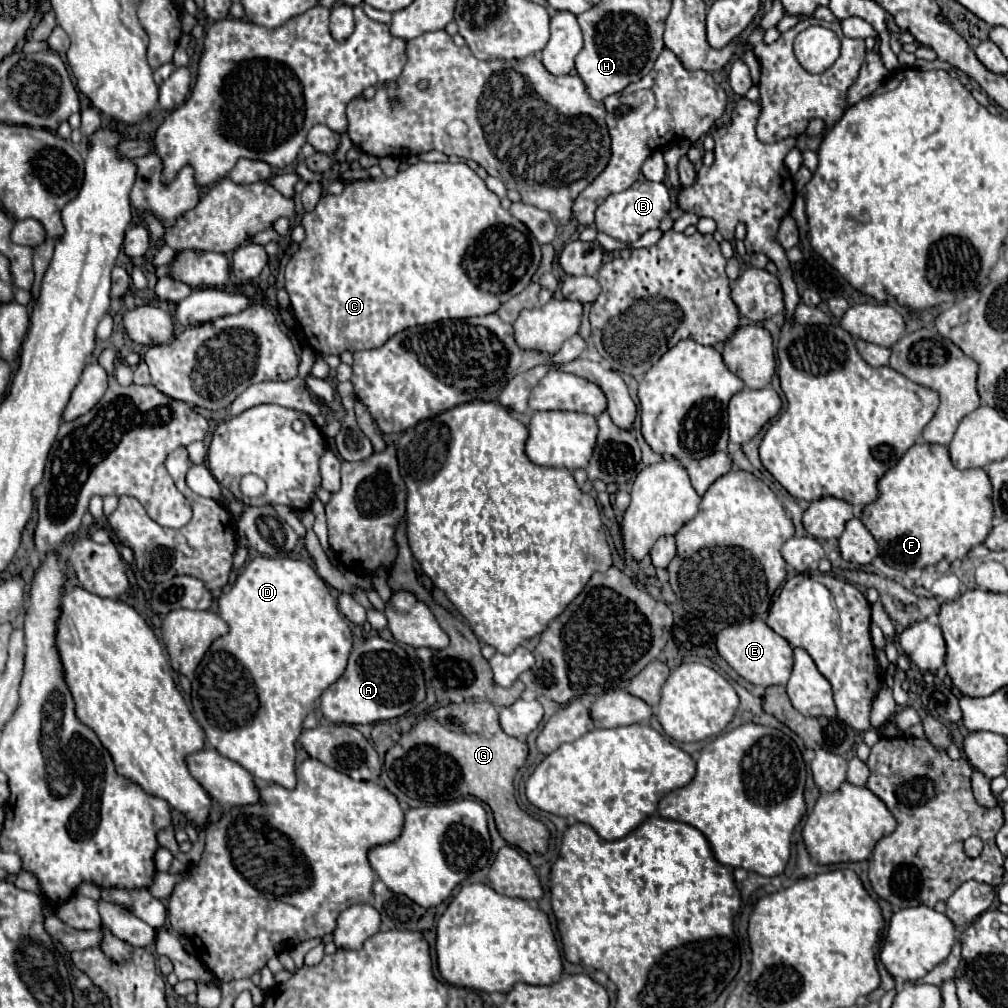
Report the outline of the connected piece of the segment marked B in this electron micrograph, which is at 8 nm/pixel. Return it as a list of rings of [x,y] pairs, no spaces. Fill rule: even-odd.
[[[646,178],[636,180],[628,190],[610,194],[596,210],[596,228],[598,232],[604,232],[612,236],[614,240],[622,242],[636,242],[644,232],[658,228],[660,220],[670,210],[670,194],[668,188],[660,182],[650,182]]]

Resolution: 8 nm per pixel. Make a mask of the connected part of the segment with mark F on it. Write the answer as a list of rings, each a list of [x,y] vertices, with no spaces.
[[[914,444],[880,480],[878,500],[862,510],[862,524],[874,536],[878,544],[878,556],[892,568],[926,568],[940,560],[962,560],[970,548],[984,542],[992,528],[992,486],[988,474],[982,468],[958,470],[952,466],[948,448],[940,444]]]

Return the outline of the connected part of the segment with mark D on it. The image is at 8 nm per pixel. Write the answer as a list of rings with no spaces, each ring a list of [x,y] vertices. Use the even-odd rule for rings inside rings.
[[[286,555],[256,556],[250,560],[236,584],[220,596],[218,614],[230,626],[228,634],[212,642],[192,680],[192,708],[196,722],[204,728],[208,742],[222,756],[238,762],[254,778],[294,788],[294,744],[302,732],[302,720],[314,708],[318,696],[334,684],[352,650],[348,620],[338,612],[324,580],[306,561]]]

